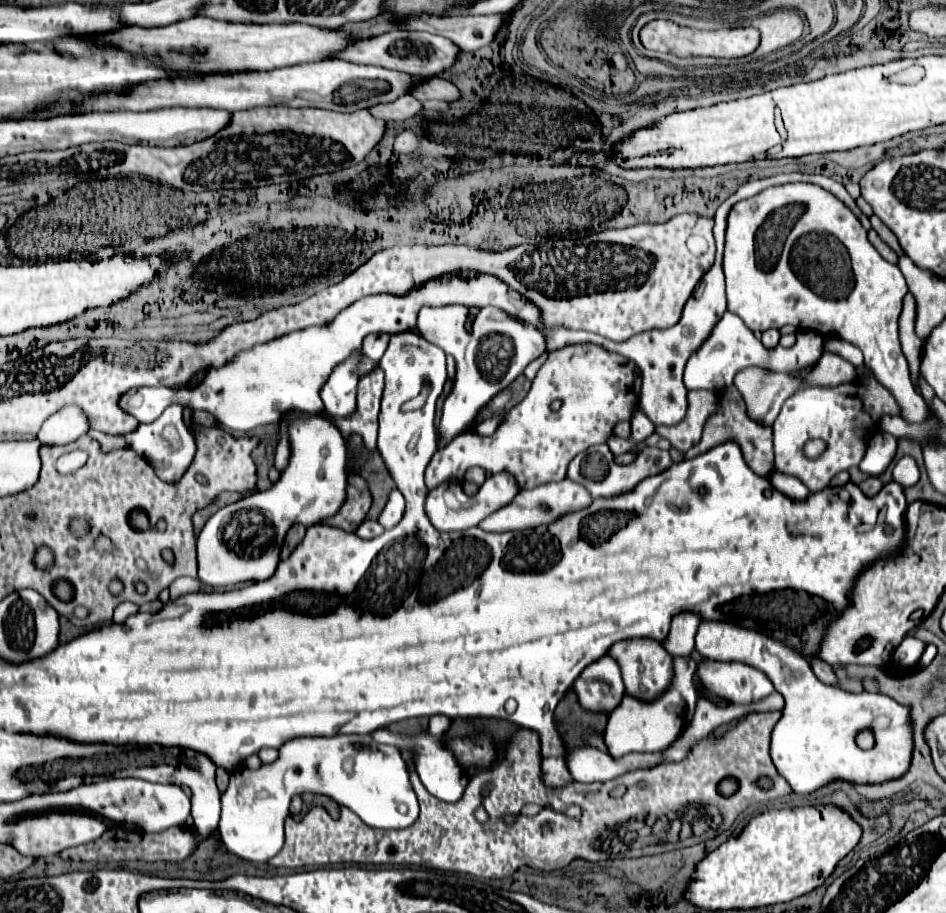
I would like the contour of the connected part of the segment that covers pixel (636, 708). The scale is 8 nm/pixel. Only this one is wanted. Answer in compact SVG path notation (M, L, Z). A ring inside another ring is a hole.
M674 657L674 677L671 688L655 702L641 702L633 696L625 696L621 704L609 714L607 730L605 730L605 746L609 756L621 758L629 752L661 752L673 744L679 734L691 722L691 714L695 712L697 691L693 676L697 671L697 664L690 657ZM678 687L678 692L675 692Z

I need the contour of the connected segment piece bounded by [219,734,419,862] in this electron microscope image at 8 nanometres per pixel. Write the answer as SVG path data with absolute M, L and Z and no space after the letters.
M339 734L339 736L299 736L285 742L279 748L279 758L273 764L265 764L257 770L239 769L231 774L227 792L221 796L221 820L219 832L225 848L243 860L267 862L283 848L283 822L289 816L289 804L293 796L323 794L335 800L339 806L355 812L371 828L407 828L419 816L417 796L409 782L407 764L399 756L395 746L383 746L365 734Z

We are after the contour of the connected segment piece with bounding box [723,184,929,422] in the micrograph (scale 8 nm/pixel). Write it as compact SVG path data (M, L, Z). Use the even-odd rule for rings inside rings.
M783 184L767 188L743 202L737 202L727 218L723 270L727 278L727 310L737 314L749 330L763 332L769 328L793 324L801 330L815 330L823 336L843 338L845 342L861 348L861 352L865 354L865 364L871 368L875 378L893 392L905 420L923 422L929 416L925 400L913 390L907 360L899 344L897 320L901 314L901 300L907 294L907 282L895 264L889 264L879 256L879 252L867 240L867 232L861 222L831 192L815 184ZM789 204L803 206L803 214L797 218L791 232L787 234L779 256L763 258L761 254L757 254L755 234L775 210Z

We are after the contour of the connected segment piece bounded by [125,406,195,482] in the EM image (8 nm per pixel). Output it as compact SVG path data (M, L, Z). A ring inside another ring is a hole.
M169 406L155 422L139 424L139 428L125 436L127 444L145 460L151 462L157 476L165 482L175 482L183 476L195 456L195 442L189 434L187 426L183 424L183 410L179 406Z

